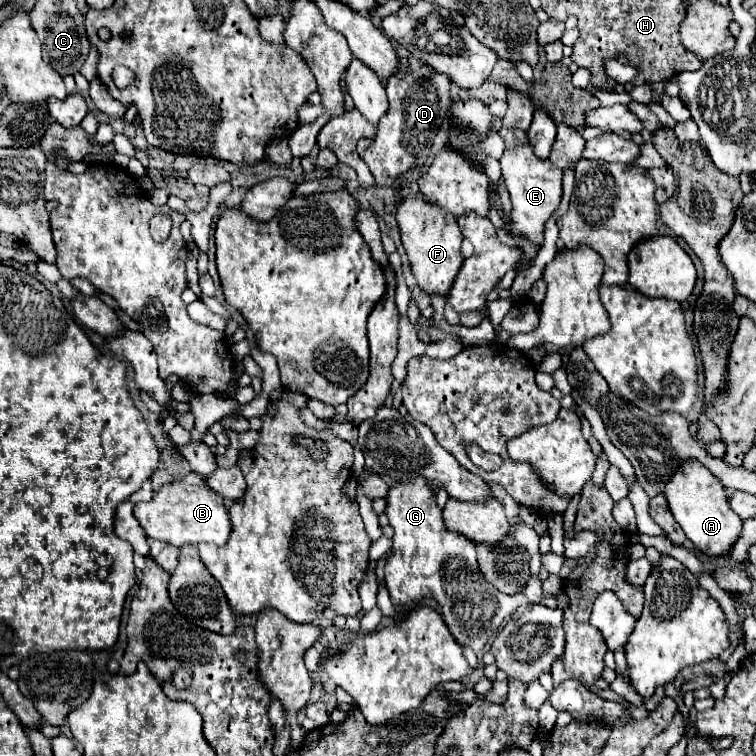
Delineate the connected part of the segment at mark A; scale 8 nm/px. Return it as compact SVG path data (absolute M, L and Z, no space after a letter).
M684 461L684 465L668 481L664 495L668 499L668 507L674 519L678 521L678 525L684 529L686 537L692 541L692 545L698 551L718 557L718 555L728 553L730 547L740 537L742 519L730 509L726 489L698 461Z

